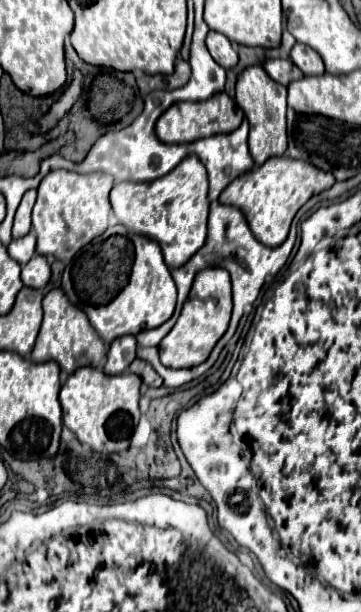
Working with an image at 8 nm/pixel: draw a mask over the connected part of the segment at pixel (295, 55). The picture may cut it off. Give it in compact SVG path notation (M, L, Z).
M296 44L296 46L292 48L292 52L290 52L290 58L292 58L292 62L294 62L306 76L324 74L324 72L326 72L320 54L318 54L314 48L310 48L310 46Z

